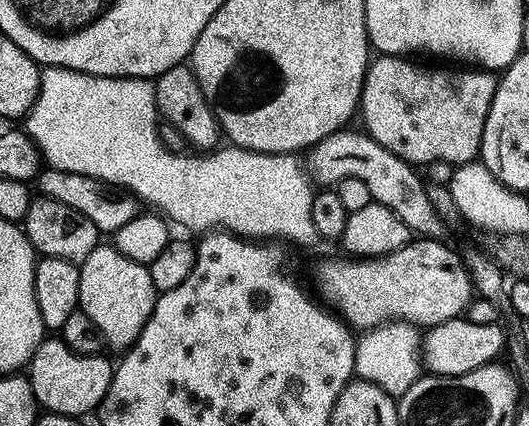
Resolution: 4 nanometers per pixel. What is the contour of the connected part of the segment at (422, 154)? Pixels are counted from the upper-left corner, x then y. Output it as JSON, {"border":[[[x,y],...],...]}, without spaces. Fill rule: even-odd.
{"border":[[[380,55],[369,64],[358,106],[359,116],[364,116],[363,132],[373,137],[382,147],[386,147],[386,151],[398,155],[413,167],[432,165],[435,161],[445,161],[449,167],[455,167],[477,160],[480,155],[482,131],[486,127],[486,115],[496,94],[497,74],[479,67],[427,69],[416,61],[419,60],[409,59],[404,55]]]}

